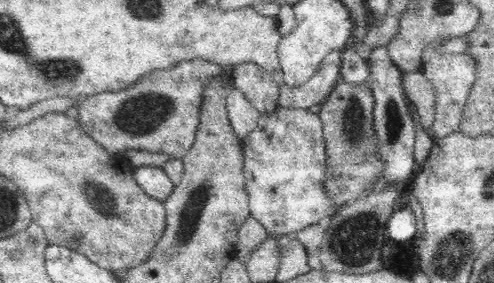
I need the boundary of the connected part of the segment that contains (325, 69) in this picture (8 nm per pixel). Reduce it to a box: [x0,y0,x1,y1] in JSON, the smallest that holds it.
[278,51,342,109]

